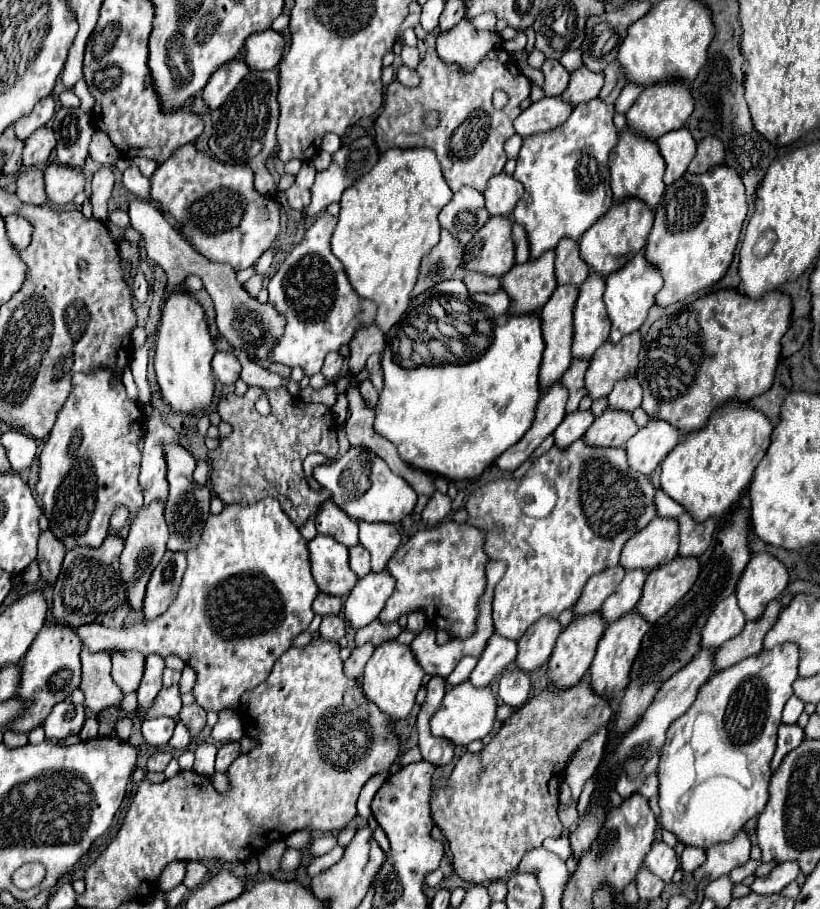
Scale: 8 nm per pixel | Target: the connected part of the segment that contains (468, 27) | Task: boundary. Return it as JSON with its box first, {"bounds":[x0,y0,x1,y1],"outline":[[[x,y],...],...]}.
{"bounds":[437,18,501,70],"outline":[[[463,18],[451,30],[437,36],[437,54],[445,64],[457,64],[463,70],[475,70],[475,66],[501,44],[501,38],[489,30],[477,30]]]}

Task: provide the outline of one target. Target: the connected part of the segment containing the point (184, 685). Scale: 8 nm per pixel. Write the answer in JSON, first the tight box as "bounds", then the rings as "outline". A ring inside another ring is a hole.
{"bounds":[179,666,197,694],"outline":[[[185,666],[185,668],[183,668],[181,682],[179,682],[179,690],[181,690],[181,694],[185,694],[185,692],[191,692],[191,690],[193,690],[193,686],[195,686],[195,680],[197,680],[197,676],[195,676],[195,670],[193,670],[191,666]]]}

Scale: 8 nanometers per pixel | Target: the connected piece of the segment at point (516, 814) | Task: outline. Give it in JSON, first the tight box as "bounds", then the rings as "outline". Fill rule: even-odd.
{"bounds":[433,680,613,884],"outline":[[[585,680],[563,692],[547,688],[541,696],[535,696],[515,708],[515,712],[503,722],[501,730],[483,746],[481,752],[463,754],[453,766],[449,778],[443,780],[443,786],[439,782],[433,784],[433,820],[443,830],[455,858],[455,872],[463,880],[475,884],[507,880],[529,850],[539,848],[545,838],[561,836],[563,824],[557,816],[559,784],[563,782],[569,754],[601,726],[607,726],[611,718],[613,710],[609,700],[597,696]]]}

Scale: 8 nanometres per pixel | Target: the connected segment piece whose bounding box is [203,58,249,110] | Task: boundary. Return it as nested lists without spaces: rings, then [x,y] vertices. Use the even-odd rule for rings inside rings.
[[[235,58],[227,64],[223,64],[213,76],[211,82],[207,82],[207,86],[203,88],[203,100],[205,104],[215,110],[219,108],[225,98],[235,90],[235,86],[243,80],[243,76],[249,72],[247,64],[241,58]]]

